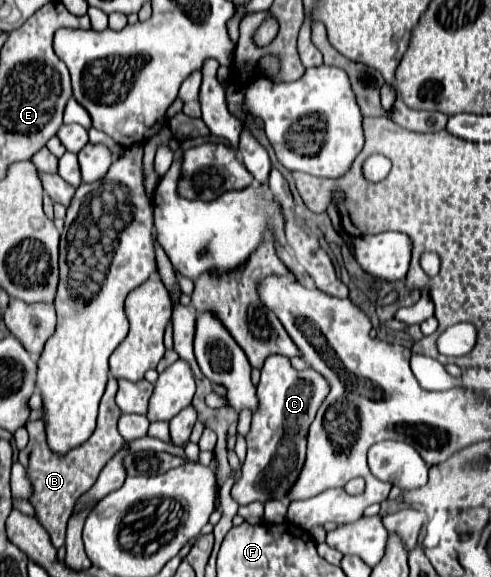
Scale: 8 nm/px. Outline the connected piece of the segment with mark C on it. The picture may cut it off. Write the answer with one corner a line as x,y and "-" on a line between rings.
282,355
266,359
256,391
258,409
252,415
252,425
246,435
246,461
242,465
240,479
232,487
232,497
240,505
248,505
252,501
266,503
270,499
286,501
290,491
288,487
296,483
304,467
308,427
328,393
330,383
318,371
312,371
312,367
296,371

